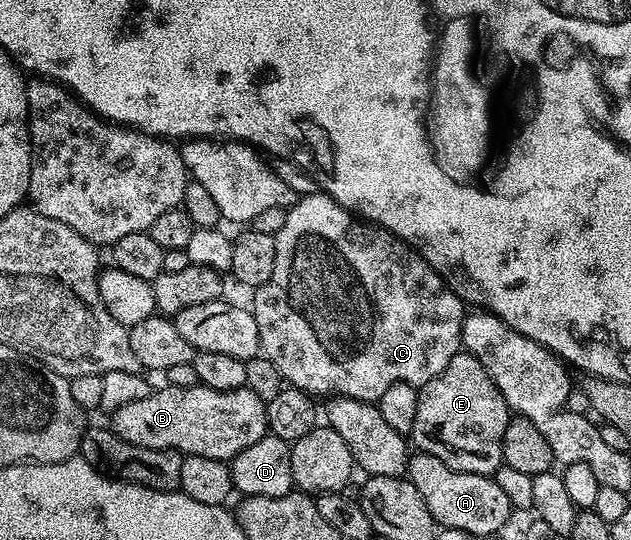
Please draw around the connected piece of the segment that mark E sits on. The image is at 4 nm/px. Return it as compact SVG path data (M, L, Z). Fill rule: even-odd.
M460 352L452 356L452 360L448 360L448 368L444 368L444 372L432 376L432 380L428 380L418 390L416 424L412 424L409 437L418 445L417 449L421 453L436 456L436 460L444 460L444 464L448 464L453 470L490 476L503 465L502 441L511 417L510 407L500 388L496 388L492 376L488 376L488 372L484 370L484 364L480 364L476 356Z

